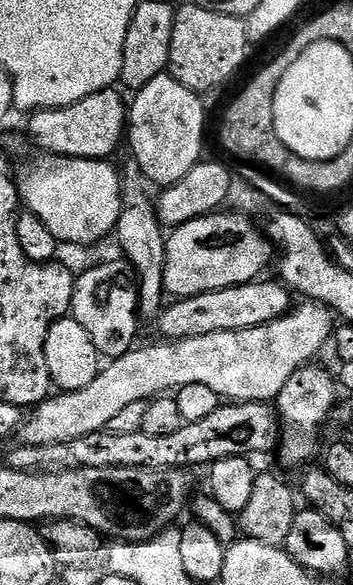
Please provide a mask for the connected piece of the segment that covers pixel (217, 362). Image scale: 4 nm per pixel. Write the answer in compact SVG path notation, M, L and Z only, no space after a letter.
M300 304L291 312L284 315L283 318L274 320L270 324L262 324L258 328L246 328L238 332L210 332L210 336L194 336L193 338L184 338L180 342L171 340L161 341L161 346L143 346L137 345L135 348L128 350L121 358L113 358L101 369L100 374L94 379L90 380L90 384L86 384L86 388L81 390L74 390L71 392L60 392L55 396L49 396L35 407L25 417L19 431L18 438L25 446L45 446L46 444L66 444L70 440L78 440L82 436L90 436L99 430L107 430L110 420L114 420L114 416L118 416L118 412L123 412L130 404L138 404L139 402L148 402L157 397L167 395L169 392L175 392L180 387L186 384L206 384L213 392L218 392L221 399L231 400L233 402L267 402L271 403L278 396L278 392L282 392L282 384L286 384L286 380L290 380L290 376L294 376L294 372L299 366L307 366L313 361L312 358L324 345L329 345L330 339L334 334L334 315L327 306L323 304Z

